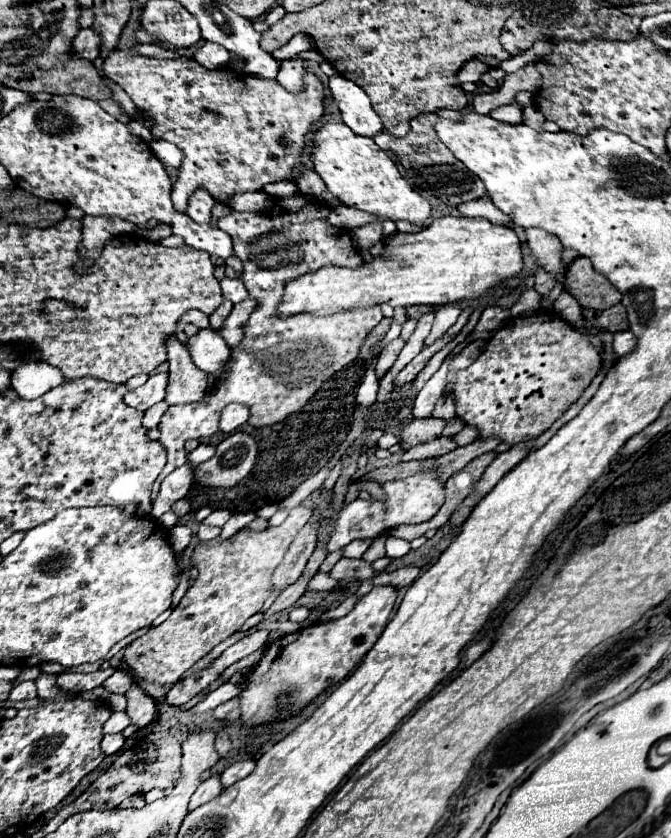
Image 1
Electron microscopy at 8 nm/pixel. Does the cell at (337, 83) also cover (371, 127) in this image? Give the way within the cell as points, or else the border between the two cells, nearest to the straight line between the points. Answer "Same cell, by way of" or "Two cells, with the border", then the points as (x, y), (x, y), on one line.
Same cell, by way of (372, 124)

